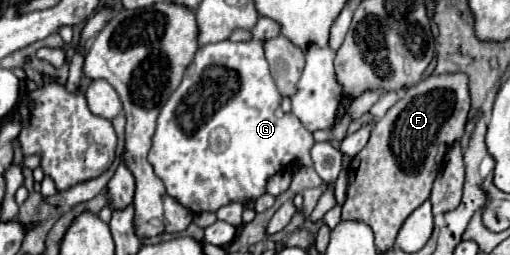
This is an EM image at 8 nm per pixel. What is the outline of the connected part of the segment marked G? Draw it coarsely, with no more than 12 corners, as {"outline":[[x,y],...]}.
{"outline":[[247,42],[201,46],[149,150],[193,214],[251,202],[313,136]]}

